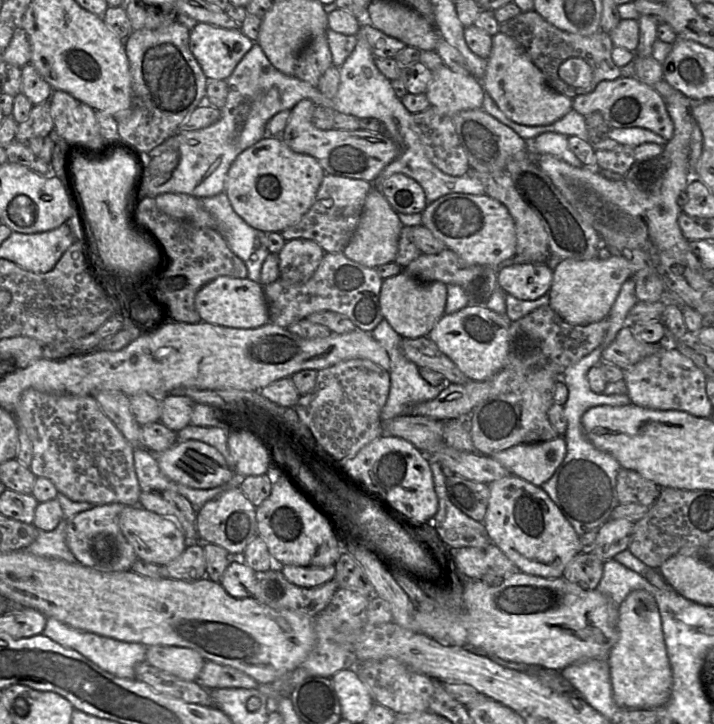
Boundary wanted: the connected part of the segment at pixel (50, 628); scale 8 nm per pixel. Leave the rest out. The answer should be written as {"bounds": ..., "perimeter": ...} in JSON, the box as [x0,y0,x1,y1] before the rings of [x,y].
{"bounds":[42,617,147,679],"perimeter":[[[52,617],[47,618],[42,635],[47,636],[66,648],[79,652],[101,669],[120,678],[136,679],[136,665],[146,662],[145,657],[147,646],[141,643],[120,641],[92,632],[78,630]]]}

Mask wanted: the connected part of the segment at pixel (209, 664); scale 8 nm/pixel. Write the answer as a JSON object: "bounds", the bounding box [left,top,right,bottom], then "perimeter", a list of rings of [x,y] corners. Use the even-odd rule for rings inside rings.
{"bounds":[197,660,261,689],"perimeter":[[[207,660],[197,681],[207,689],[259,689],[261,686],[252,677],[236,668]]]}

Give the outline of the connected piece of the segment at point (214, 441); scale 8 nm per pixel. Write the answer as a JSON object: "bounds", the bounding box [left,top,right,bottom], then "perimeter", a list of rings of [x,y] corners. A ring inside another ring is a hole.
{"bounds":[176,425,233,468],"perimeter":[[[188,425],[176,432],[178,441],[197,440],[216,448],[233,468],[233,459],[228,449],[229,432],[222,425],[214,427]]]}

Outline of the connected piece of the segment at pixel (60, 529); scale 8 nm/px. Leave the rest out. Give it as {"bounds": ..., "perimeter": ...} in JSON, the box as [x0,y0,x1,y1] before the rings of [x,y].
{"bounds":[25,518,77,562],"perimeter":[[[63,518],[53,531],[40,531],[35,541],[25,550],[40,557],[77,562],[66,542],[68,520]]]}

